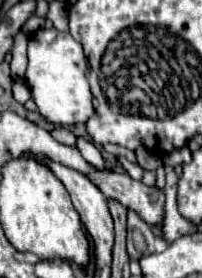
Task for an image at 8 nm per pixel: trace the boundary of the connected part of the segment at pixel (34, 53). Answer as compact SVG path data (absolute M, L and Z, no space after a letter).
M41 28L29 38L29 64L25 72L25 84L31 90L31 98L37 104L37 112L57 128L71 124L85 124L93 114L93 96L87 82L87 60L83 46L71 38L69 32L55 28Z

